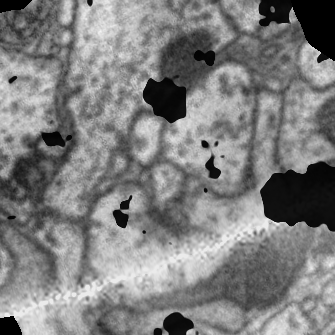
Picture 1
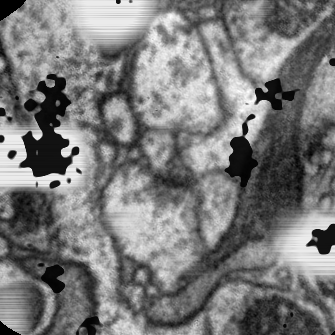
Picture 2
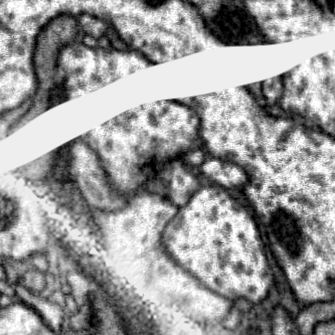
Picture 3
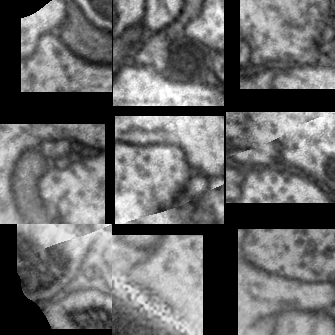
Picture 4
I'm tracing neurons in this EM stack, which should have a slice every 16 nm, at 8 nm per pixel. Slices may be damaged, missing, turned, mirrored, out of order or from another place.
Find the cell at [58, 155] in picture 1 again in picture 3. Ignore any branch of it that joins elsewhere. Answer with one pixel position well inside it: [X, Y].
[272, 89]

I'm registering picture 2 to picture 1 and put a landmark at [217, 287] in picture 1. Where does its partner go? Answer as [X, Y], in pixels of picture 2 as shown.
[237, 232]

